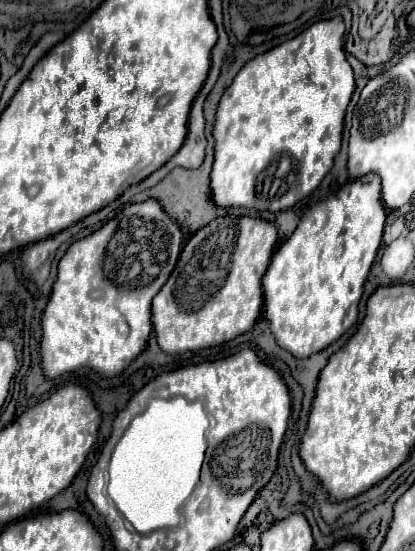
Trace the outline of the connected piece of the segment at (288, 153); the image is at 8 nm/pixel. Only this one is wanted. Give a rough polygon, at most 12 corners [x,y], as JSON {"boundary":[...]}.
{"boundary":[[342,19],[248,61],[218,101],[218,207],[284,211],[340,151]]}

